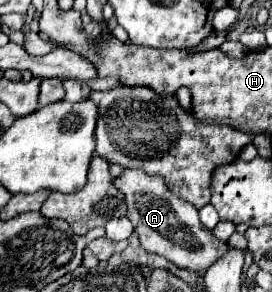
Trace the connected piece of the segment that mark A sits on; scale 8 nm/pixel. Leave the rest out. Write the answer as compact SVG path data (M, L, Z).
M124 169L122 175L112 179L112 185L122 191L124 201L128 205L126 217L132 221L134 231L140 237L140 245L148 253L156 253L172 261L174 265L188 269L192 273L204 273L224 251L228 251L228 243L218 241L212 231L208 231L198 217L198 209L192 203L178 199L168 191L164 179L146 175L140 169Z

